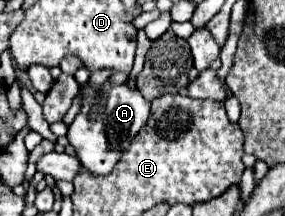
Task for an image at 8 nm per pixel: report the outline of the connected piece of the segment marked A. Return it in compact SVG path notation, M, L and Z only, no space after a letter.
M104 81L100 87L90 87L88 83L82 85L80 97L80 111L68 127L66 137L86 169L90 169L94 175L110 173L122 157L122 151L146 125L150 117L150 103L138 93L138 89L132 89L126 83L112 85L110 81Z

